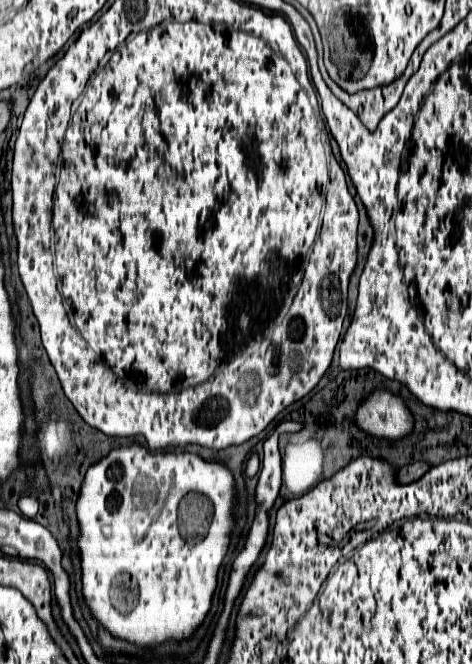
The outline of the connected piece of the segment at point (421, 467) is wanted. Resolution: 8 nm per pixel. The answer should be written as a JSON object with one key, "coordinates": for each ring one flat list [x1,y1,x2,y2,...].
{"coordinates":[[415,462,415,464,403,466,397,474,397,484,409,484,413,480,419,480,427,470,429,470,429,464,425,464,425,462]]}

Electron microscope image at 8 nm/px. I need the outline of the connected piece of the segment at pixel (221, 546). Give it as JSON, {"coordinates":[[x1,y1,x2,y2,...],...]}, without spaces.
{"coordinates":[[139,444,117,448,87,470,77,500,83,596,105,630,137,646,183,640,195,632,211,608,217,570,229,546,229,532,233,530,233,484,233,474,223,464,207,464,189,452,151,454]]}

